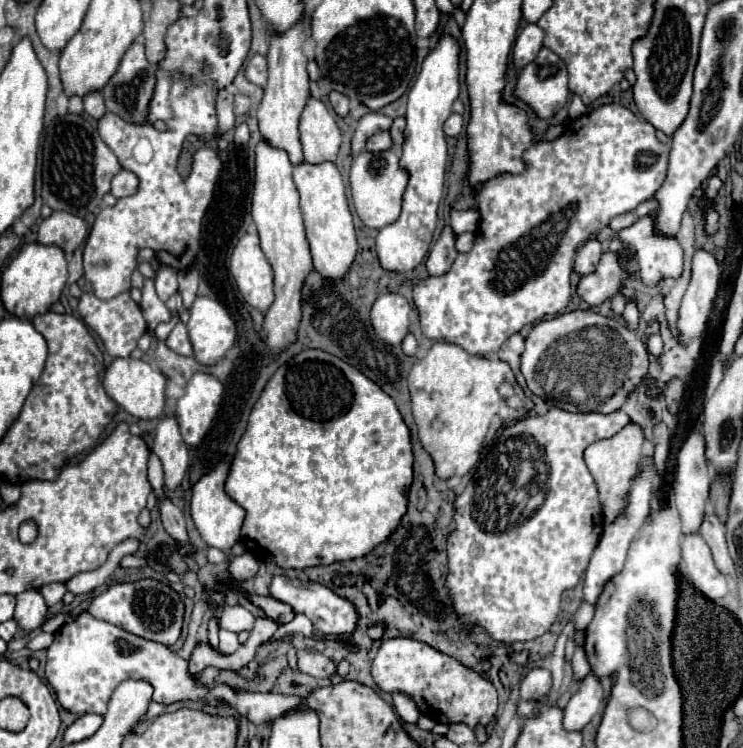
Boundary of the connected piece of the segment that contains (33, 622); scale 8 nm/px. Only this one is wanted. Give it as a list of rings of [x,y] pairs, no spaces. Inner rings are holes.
[[[29,589],[29,591],[23,591],[21,595],[17,595],[17,607],[15,607],[13,619],[17,621],[17,625],[21,629],[35,631],[45,621],[47,609],[49,607],[47,607],[41,591],[39,589]]]

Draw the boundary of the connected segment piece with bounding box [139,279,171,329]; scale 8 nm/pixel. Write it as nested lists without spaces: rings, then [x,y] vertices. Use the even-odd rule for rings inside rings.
[[[151,279],[145,281],[145,287],[143,287],[143,299],[141,299],[139,305],[141,305],[143,317],[145,317],[149,329],[157,327],[161,321],[169,321],[169,317],[171,317],[171,311],[169,311],[169,309],[165,307],[165,303],[157,297]]]

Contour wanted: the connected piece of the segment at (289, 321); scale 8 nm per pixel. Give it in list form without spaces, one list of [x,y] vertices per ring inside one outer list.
[[[265,141],[257,145],[257,169],[251,213],[259,231],[261,249],[275,275],[275,301],[265,313],[263,321],[265,343],[269,343],[273,351],[287,351],[293,343],[297,343],[297,323],[301,323],[301,283],[305,283],[305,275],[313,271],[311,251],[299,211],[299,193],[291,179],[291,169],[293,167],[285,151],[273,149]]]

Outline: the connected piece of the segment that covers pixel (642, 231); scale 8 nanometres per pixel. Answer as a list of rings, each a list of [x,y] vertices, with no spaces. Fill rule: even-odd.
[[[645,215],[637,219],[631,227],[623,229],[617,233],[621,241],[629,243],[637,251],[637,261],[639,261],[639,275],[645,285],[655,285],[661,279],[667,277],[679,277],[683,271],[683,249],[679,241],[671,235],[661,235],[657,231],[657,221],[653,215]]]

